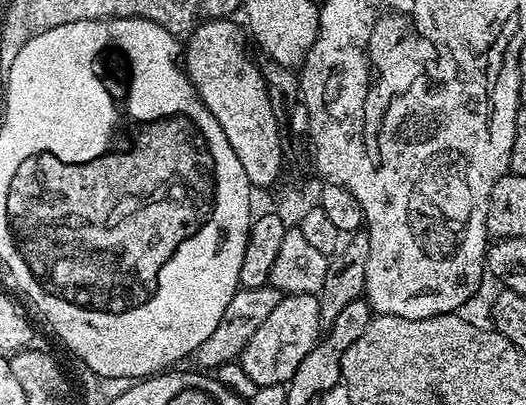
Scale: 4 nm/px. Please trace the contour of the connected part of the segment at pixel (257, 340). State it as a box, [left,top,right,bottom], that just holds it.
[239,294,322,386]

